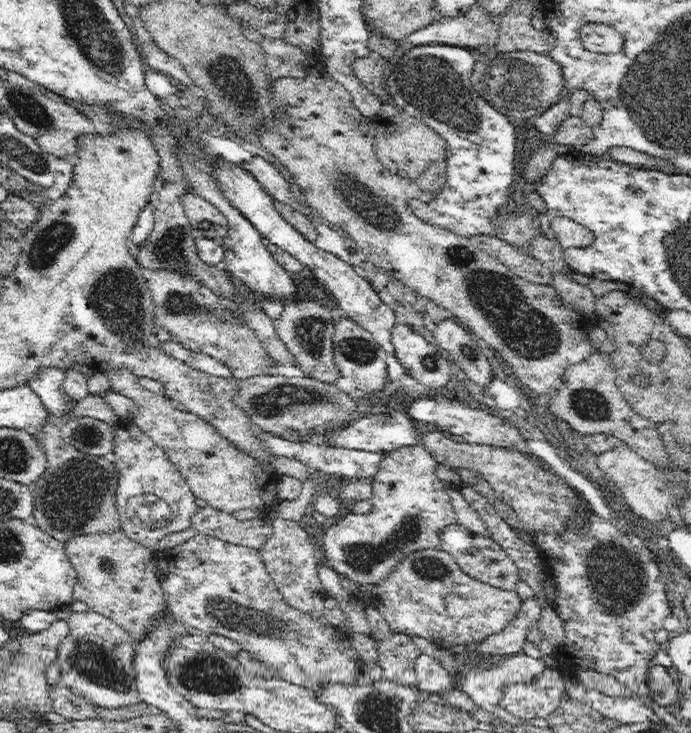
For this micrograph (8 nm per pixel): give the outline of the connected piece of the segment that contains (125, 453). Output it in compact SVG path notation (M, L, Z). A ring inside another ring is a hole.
M128 424L128 426L124 426L124 428L117 428L117 434L116 434L116 442L115 447L113 448L112 456L113 457L113 463L117 465L118 473L120 474L118 476L118 490L117 490L117 511L121 515L121 531L132 540L135 540L136 542L139 542L140 544L143 544L144 546L148 547L150 550L156 551L158 549L158 544L160 542L161 538L164 538L165 536L168 536L172 533L180 532L181 530L186 530L188 527L191 526L191 518L196 514L196 511L199 509L199 506L196 505L196 497L194 496L194 493L189 488L189 485L184 481L184 478L181 476L181 473L175 468L175 466L170 463L170 461L166 458L166 453L162 451L162 449L151 442L150 436L146 435L146 433L142 432L138 426L133 424Z

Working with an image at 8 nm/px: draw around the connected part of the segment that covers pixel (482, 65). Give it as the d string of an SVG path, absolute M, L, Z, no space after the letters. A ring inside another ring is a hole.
M493 44L482 45L479 49L478 52L472 47L472 54L476 58L472 86L516 128L535 126L537 117L558 101L562 93L565 84L559 64L550 55L538 54L532 50L498 52Z

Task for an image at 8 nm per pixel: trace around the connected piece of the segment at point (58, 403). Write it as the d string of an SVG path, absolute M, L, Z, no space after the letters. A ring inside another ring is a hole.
M40 366L38 374L29 381L29 386L38 394L48 414L52 414L61 419L69 411L71 405L62 390L64 378L64 370Z

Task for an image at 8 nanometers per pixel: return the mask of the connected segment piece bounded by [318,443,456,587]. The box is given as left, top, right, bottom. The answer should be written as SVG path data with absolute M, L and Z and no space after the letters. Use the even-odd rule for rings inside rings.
M422 443L414 446L394 448L383 456L379 472L372 478L372 491L369 498L372 508L368 514L354 514L348 509L335 520L336 532L332 536L323 536L318 541L325 549L325 563L339 575L349 578L361 587L376 587L408 553L440 547L442 531L454 523L456 513L451 505L451 498L438 476L439 462Z

